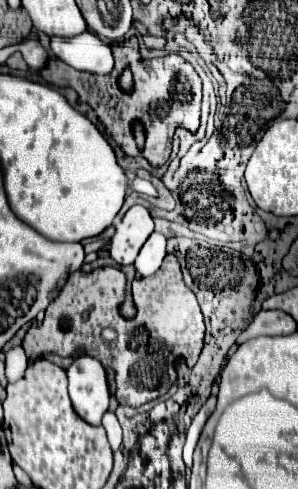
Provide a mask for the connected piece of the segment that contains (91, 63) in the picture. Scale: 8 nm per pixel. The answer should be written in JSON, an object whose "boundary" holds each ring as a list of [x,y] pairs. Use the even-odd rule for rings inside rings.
{"boundary":[[[84,31],[70,39],[52,37],[50,49],[55,57],[78,71],[108,75],[114,67],[110,45],[106,45],[90,31]]]}

